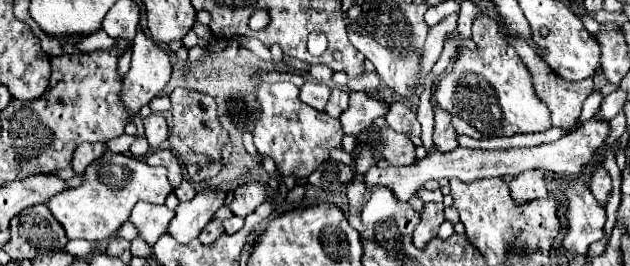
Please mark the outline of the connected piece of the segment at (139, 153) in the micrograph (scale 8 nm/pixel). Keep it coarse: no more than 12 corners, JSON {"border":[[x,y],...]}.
{"border":[[136,138],[130,146],[130,154],[134,158],[144,158],[150,146],[148,140]]}

